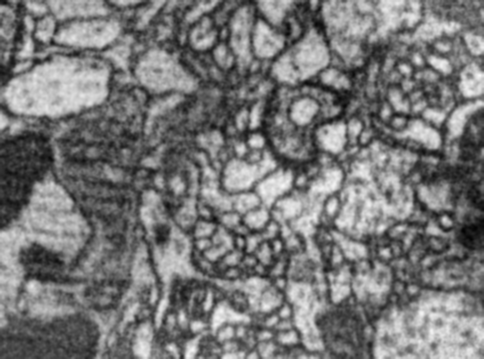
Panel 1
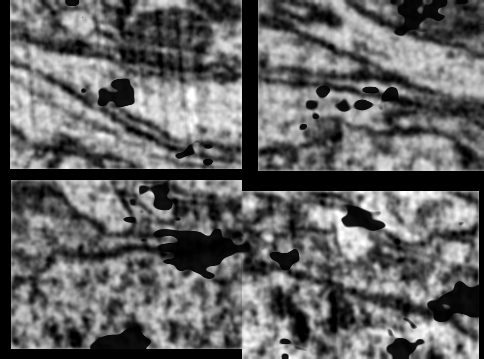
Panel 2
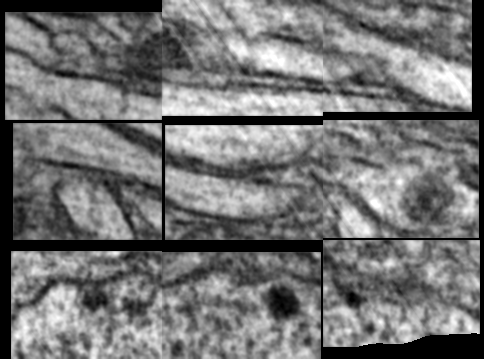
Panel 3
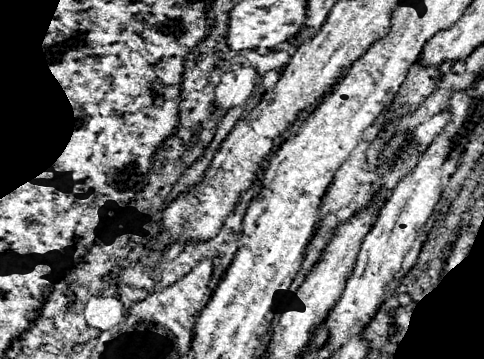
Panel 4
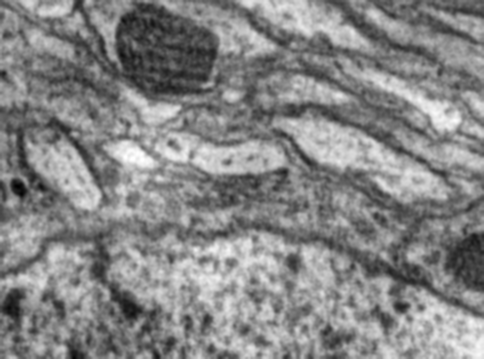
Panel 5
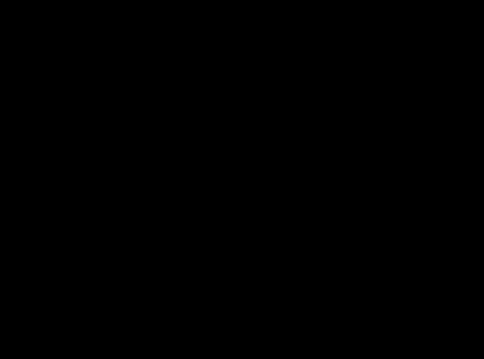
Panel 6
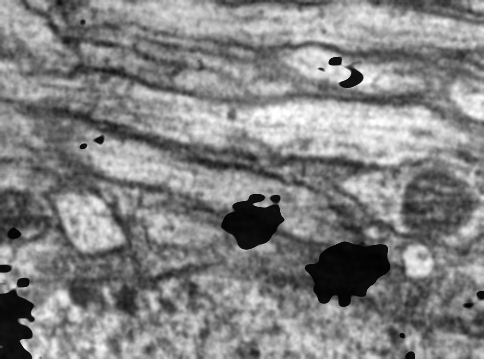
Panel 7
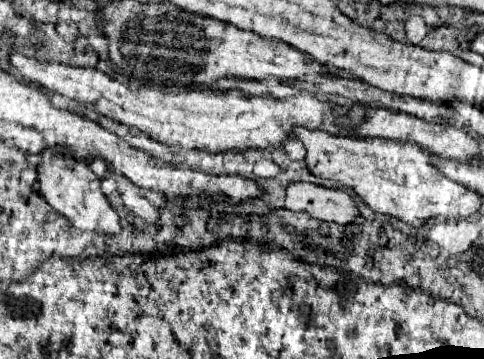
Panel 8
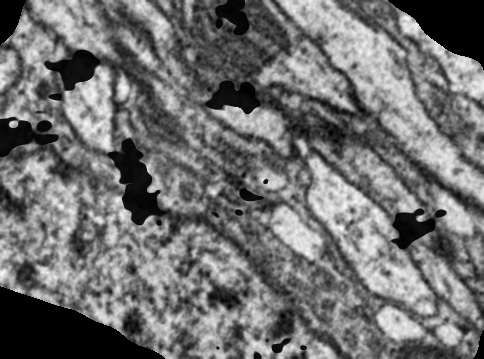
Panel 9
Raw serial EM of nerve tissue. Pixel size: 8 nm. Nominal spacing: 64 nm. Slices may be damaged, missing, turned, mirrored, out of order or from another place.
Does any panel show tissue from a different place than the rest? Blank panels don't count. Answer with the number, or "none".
1

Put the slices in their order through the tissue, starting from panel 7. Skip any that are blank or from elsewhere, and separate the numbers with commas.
7, 4, 3, 2, 8, 9, 5

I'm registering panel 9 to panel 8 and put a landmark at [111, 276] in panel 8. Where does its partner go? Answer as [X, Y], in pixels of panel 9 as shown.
[81, 201]

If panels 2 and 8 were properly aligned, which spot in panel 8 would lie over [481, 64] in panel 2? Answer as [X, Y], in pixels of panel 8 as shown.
[466, 73]

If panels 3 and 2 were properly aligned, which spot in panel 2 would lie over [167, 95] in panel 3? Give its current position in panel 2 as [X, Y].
[176, 88]

